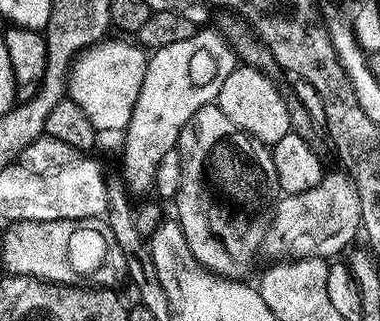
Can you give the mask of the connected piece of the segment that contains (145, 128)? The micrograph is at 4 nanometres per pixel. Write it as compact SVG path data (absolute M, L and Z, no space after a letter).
M206 27L197 30L194 36L184 41L170 43L155 50L147 60L144 80L140 85L140 93L136 103L133 104L132 119L129 120L122 136L122 166L120 172L126 180L127 194L145 198L145 193L155 188L154 176L160 159L168 155L168 151L178 148L179 133L182 128L189 124L189 121L202 106L213 104L219 95L219 91L224 85L224 80L237 68L238 58L234 54L226 38L215 28Z

